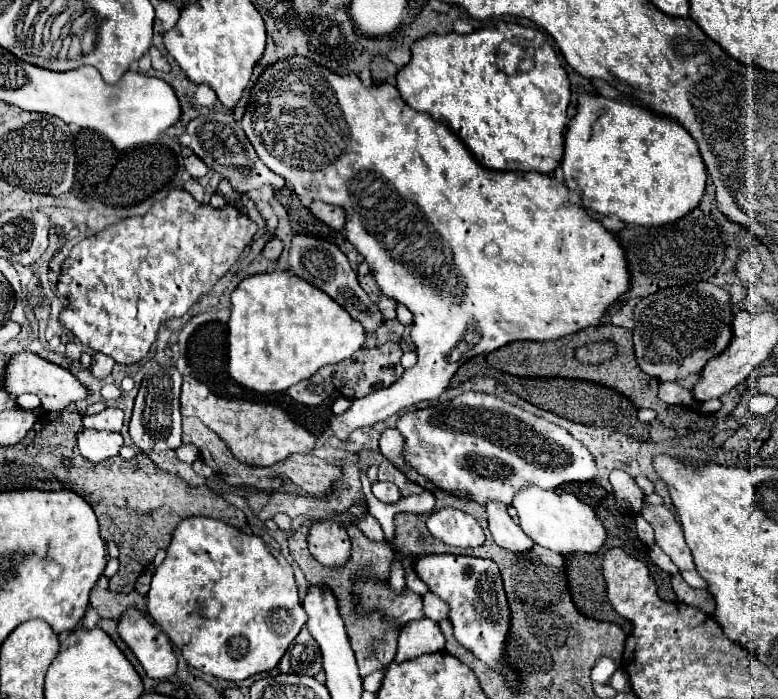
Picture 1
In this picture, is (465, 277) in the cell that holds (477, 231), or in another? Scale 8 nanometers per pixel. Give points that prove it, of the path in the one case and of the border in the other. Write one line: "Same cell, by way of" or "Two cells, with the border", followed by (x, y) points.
Same cell, by way of (476, 279)

